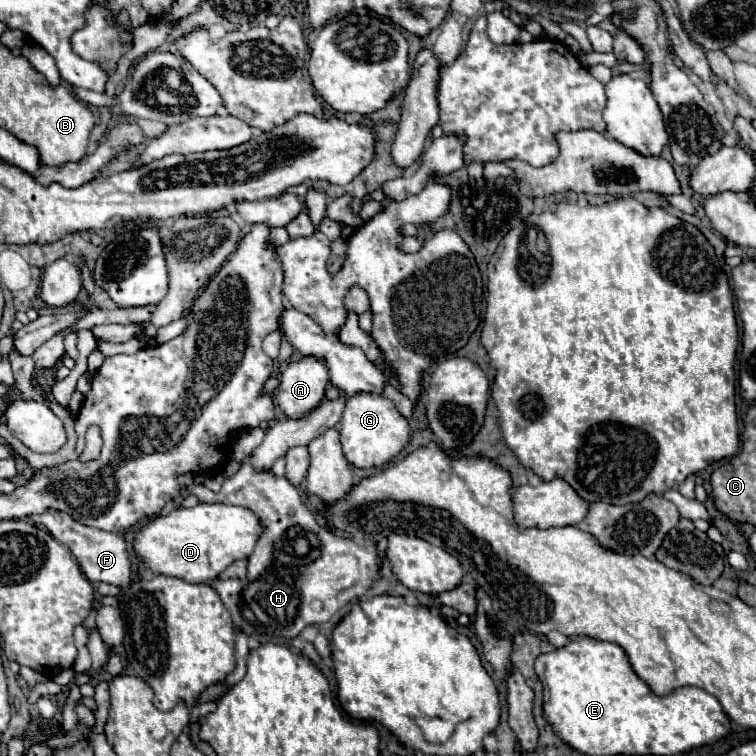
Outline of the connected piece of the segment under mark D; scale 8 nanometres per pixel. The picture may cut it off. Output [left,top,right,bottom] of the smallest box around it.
[134,503,264,583]

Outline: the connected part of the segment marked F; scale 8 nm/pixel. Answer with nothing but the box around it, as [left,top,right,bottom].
[28,511,130,587]

